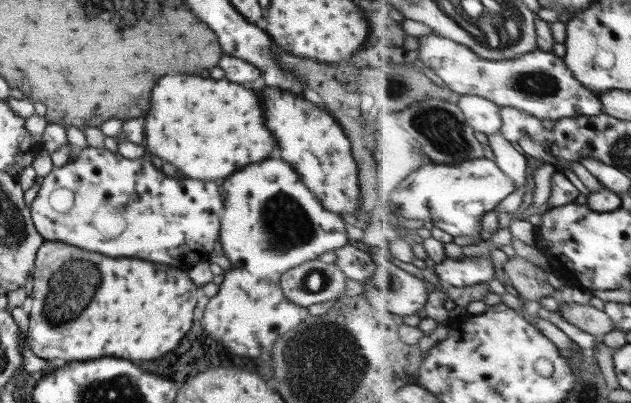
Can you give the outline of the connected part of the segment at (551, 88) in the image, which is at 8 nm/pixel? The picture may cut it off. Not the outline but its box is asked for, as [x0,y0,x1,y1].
[419,34,603,119]

